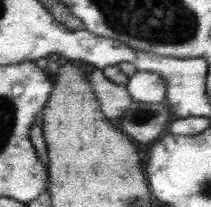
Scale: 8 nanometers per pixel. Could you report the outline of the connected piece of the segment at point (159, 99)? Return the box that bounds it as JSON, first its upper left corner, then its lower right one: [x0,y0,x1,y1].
[127,71,168,105]

